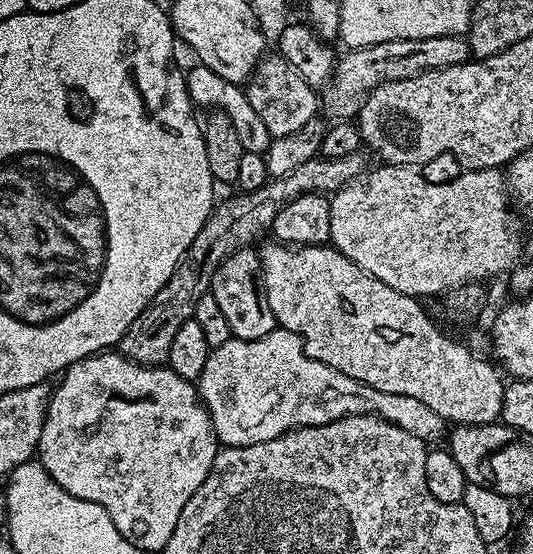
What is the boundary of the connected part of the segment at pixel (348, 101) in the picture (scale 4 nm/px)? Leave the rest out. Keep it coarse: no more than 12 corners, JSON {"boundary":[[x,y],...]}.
{"boundary":[[464,36],[389,40],[344,52],[321,93],[331,119],[368,92],[470,60]]}

